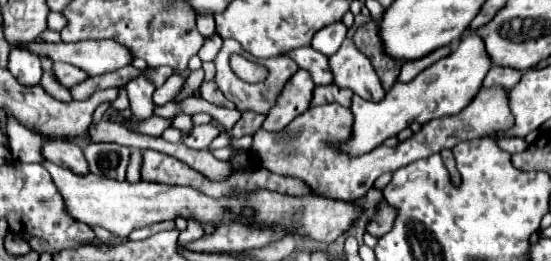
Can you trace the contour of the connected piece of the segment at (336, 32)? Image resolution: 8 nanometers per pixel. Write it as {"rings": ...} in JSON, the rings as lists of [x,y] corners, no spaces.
{"rings":[[[336,22],[332,26],[324,26],[324,30],[318,30],[316,38],[312,38],[312,48],[320,54],[332,56],[344,42],[348,28],[342,22]]]}

